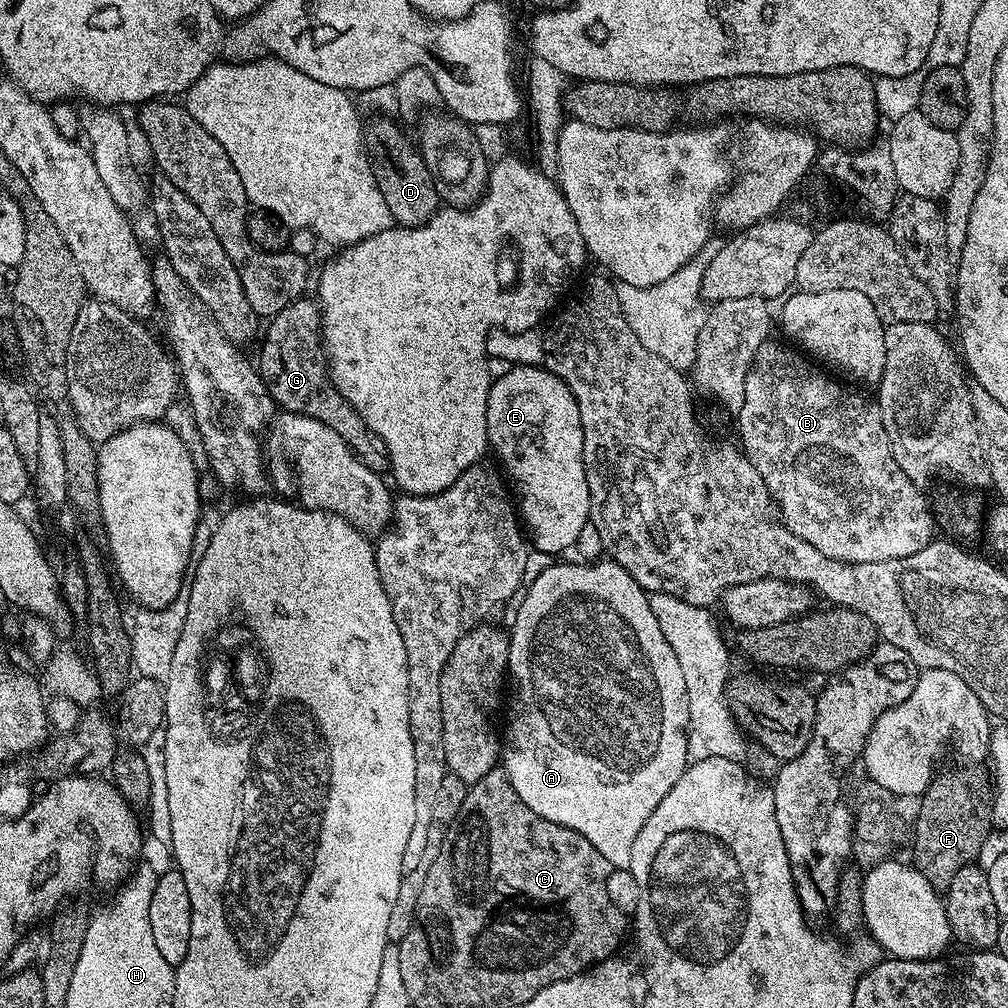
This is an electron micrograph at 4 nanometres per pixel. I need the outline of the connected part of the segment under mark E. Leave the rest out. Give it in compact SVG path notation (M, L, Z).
M515 365L508 374L493 379L486 402L486 430L491 451L496 451L497 458L504 463L503 471L514 492L516 487L520 495L518 516L530 537L531 547L540 552L564 552L574 547L590 524L590 490L586 486L578 402L574 402L574 394L566 382L543 366Z

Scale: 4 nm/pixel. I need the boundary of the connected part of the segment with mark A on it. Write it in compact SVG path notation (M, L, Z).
M611 558L603 559L597 564L552 564L549 568L542 569L533 578L532 585L530 585L530 580L527 585L527 588L529 587L528 593L526 593L526 588L523 595L519 597L519 600L521 599L520 605L516 608L516 617L512 620L512 628L510 627L510 658L508 659L510 680L511 683L512 680L516 683L516 716L512 716L508 720L508 736L506 732L502 767L508 776L510 786L514 786L518 798L522 798L522 802L526 802L526 806L530 806L530 810L534 810L534 814L542 814L542 818L546 818L550 822L558 822L562 826L570 826L574 830L578 830L578 834L582 834L582 838L586 838L586 842L590 842L590 846L594 846L594 850L598 850L598 854L602 854L602 858L606 858L606 862L610 862L613 869L628 870L630 869L630 850L634 850L634 838L638 838L638 830L642 830L642 826L646 826L646 818L650 818L650 814L654 814L654 810L658 810L658 802L662 802L662 798L666 798L666 794L670 794L674 782L678 782L678 778L682 778L684 769L690 763L688 758L688 699L686 698L686 678L682 678L682 666L678 663L678 657L674 655L670 642L666 642L666 634L662 634L662 626L658 626L658 618L654 618L654 610L650 610L649 593L644 591L644 587L622 565L617 564Z

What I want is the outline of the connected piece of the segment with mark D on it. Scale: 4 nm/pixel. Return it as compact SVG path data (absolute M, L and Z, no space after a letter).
M376 118L366 132L366 151L372 161L372 173L378 182L378 190L382 190L382 198L386 198L386 206L390 206L390 214L397 225L416 228L425 224L441 207L442 201L434 178L424 164L420 149L412 144L391 124L391 119Z

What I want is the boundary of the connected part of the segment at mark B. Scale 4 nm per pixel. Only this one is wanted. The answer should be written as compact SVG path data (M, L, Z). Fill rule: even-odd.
M769 338L762 342L762 346L758 346L750 370L746 374L746 394L742 398L742 410L738 414L738 420L740 420L739 445L754 466L754 470L758 470L758 474L762 474L762 482L766 482L768 493L772 496L780 519L788 525L788 529L795 536L802 538L810 546L814 546L814 550L822 550L822 554L826 554L826 558L834 558L847 564L886 562L890 558L910 558L910 554L923 553L924 547L932 540L932 531L937 531L938 524L934 519L934 512L930 504L928 508L927 502L924 501L925 493L913 480L906 478L906 474L902 472L902 466L898 466L898 462L894 460L890 438L886 434L886 426L882 422L879 403L875 399L867 400L866 397L859 396L858 393L851 392L848 388L843 388L839 384L839 382L841 383L839 379L833 378L823 367L813 363L803 351L797 350L787 343L784 344L779 344L775 338Z

